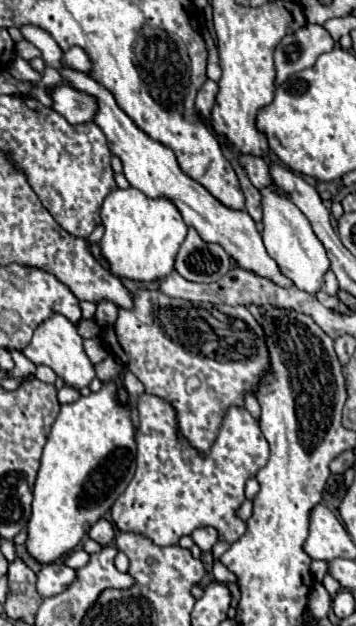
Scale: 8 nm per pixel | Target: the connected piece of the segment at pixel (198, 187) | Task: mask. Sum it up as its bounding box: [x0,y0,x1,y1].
[22,26,292,286]

